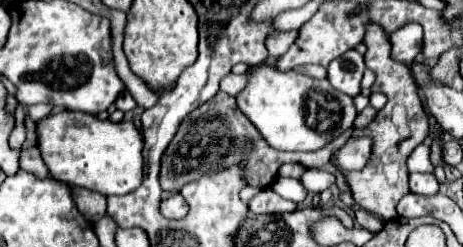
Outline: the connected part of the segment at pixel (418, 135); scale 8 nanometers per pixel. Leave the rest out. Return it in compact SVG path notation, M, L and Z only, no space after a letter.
M369 24L363 42L367 46L365 66L371 68L377 76L371 90L383 92L387 96L387 104L383 106L383 110L377 112L375 120L367 128L363 128L363 130L353 128L353 136L369 136L373 140L373 154L369 156L369 164L365 164L365 168L361 168L357 172L341 172L341 174L345 176L345 180L351 188L353 200L361 208L365 208L367 212L371 212L383 220L391 220L397 216L397 212L395 212L397 202L405 194L409 194L409 170L407 170L405 162L407 162L409 154L421 142L425 142L425 138L429 136L429 116L423 110L411 70L405 64L391 60L391 56L389 56L391 44L389 44L387 34L379 26Z

